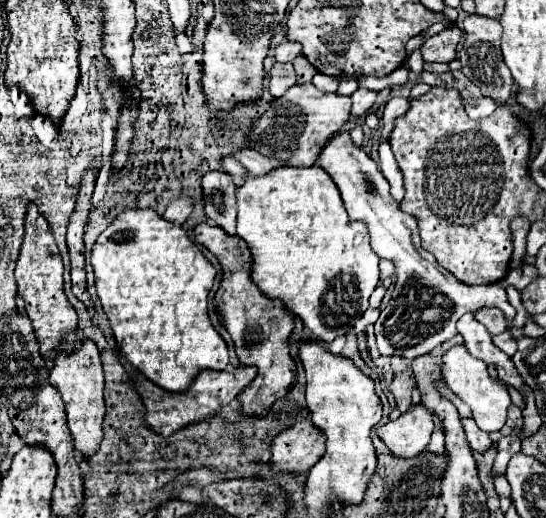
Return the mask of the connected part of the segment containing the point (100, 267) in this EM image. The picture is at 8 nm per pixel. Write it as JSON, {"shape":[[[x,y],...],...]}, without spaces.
{"shape":[[[126,209],[96,239],[92,247],[92,269],[96,277],[96,293],[104,313],[108,315],[118,347],[152,383],[168,391],[184,391],[202,369],[226,369],[226,343],[208,319],[208,293],[216,269],[180,225],[166,221],[152,209]]]}

